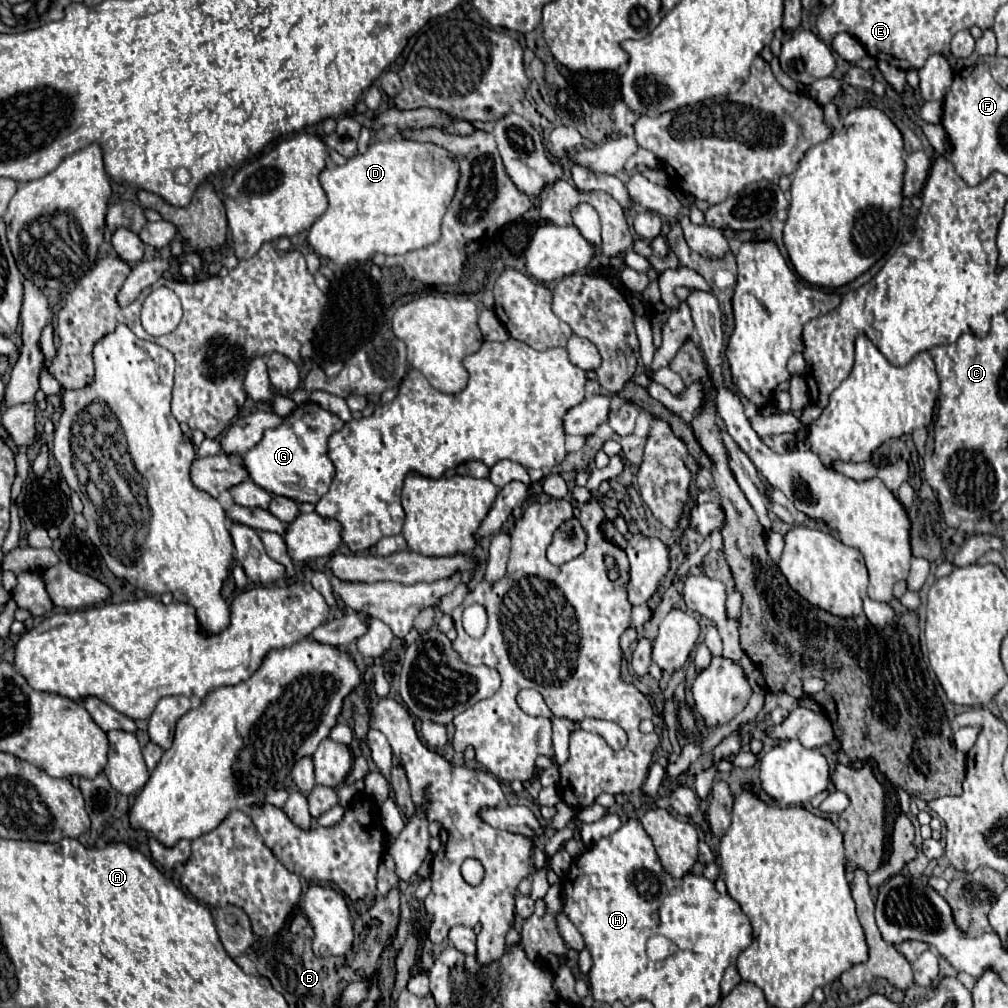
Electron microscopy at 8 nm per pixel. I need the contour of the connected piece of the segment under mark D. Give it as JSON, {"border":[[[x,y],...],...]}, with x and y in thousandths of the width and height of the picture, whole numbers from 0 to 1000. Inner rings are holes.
{"border":[[[376,139],[366,145],[362,153],[354,153],[344,159],[342,165],[326,165],[316,175],[318,185],[326,196],[322,212],[307,226],[307,242],[316,254],[330,258],[332,262],[362,260],[370,252],[402,252],[414,246],[422,246],[436,238],[438,218],[447,202],[455,183],[453,157],[430,141],[414,139]]]}

